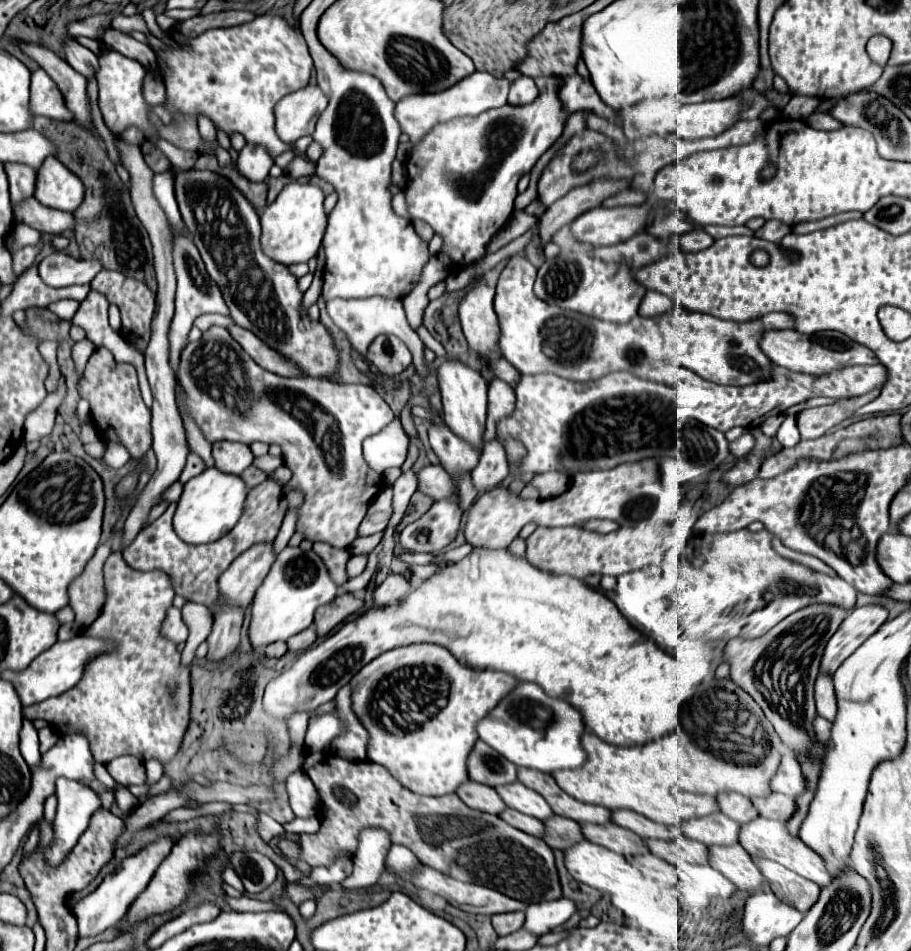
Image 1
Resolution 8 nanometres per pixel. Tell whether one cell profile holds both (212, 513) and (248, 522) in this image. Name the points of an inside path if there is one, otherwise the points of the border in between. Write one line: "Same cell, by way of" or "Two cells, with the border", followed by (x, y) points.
Two cells, with the border (186, 543), (202, 545), (215, 542), (231, 531), (242, 515), (243, 505), (248, 495), (248, 488)

